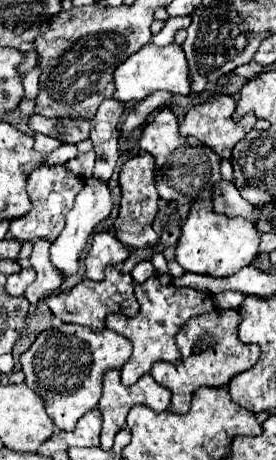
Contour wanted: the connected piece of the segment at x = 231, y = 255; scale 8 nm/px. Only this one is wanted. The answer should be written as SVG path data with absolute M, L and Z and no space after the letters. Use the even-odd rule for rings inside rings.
M200 202L192 204L190 216L182 226L182 236L178 238L176 244L176 262L186 272L224 278L252 264L252 260L258 256L258 246L260 246L260 232L254 228L250 220L216 214L212 210L212 202Z

